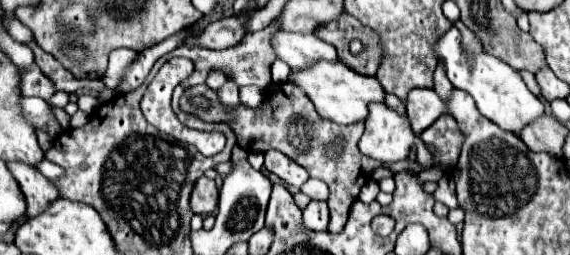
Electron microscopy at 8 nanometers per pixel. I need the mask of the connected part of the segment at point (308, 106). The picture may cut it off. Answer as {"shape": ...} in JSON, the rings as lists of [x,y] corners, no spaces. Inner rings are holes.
{"shape":[[[289,81],[271,83],[269,87],[265,87],[263,89],[263,103],[257,109],[249,109],[247,105],[239,105],[227,113],[225,107],[221,105],[217,93],[213,89],[209,89],[206,83],[185,89],[185,93],[180,98],[179,107],[181,111],[193,113],[207,123],[227,123],[237,137],[237,145],[243,147],[245,151],[251,151],[251,153],[253,151],[265,153],[271,149],[281,151],[291,161],[305,167],[311,177],[325,181],[329,187],[327,205],[329,205],[329,213],[331,213],[331,219],[329,219],[331,233],[339,233],[345,227],[347,217],[349,217],[349,209],[351,209],[353,201],[357,199],[361,187],[369,181],[371,171],[375,167],[383,165],[379,161],[369,159],[367,155],[361,155],[361,151],[357,149],[357,141],[363,135],[363,123],[353,123],[353,125],[341,127],[329,119],[321,119],[313,107],[311,99],[301,91],[301,87],[297,87]],[[193,95],[205,95],[211,101],[211,109],[209,111],[191,109],[187,101]],[[335,139],[343,139],[343,151],[331,159],[327,155],[327,143],[333,143]]]}

